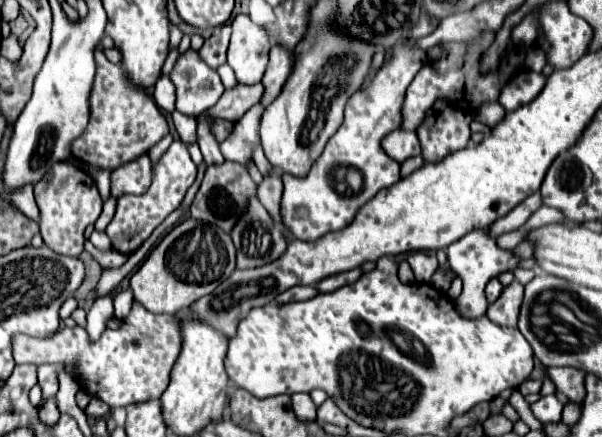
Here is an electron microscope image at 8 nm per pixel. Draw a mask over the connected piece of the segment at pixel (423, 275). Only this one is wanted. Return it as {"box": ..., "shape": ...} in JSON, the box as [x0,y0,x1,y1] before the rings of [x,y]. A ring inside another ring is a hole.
{"box":[408,252,438,284],"shape":[[[412,252],[412,254],[408,256],[408,264],[412,266],[418,284],[430,282],[432,274],[434,274],[436,268],[438,268],[436,256],[434,256],[434,254],[426,254],[426,252]]]}

